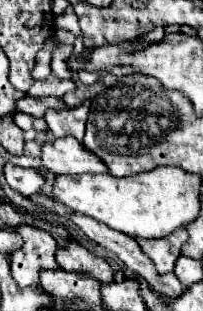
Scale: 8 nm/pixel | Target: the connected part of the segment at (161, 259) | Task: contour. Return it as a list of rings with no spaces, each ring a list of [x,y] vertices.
[[[175,229],[173,233],[169,233],[167,237],[161,237],[161,239],[137,237],[141,251],[155,263],[155,267],[161,275],[173,271],[173,265],[175,265],[177,257],[181,255],[181,247],[185,241],[187,241],[185,229]]]

